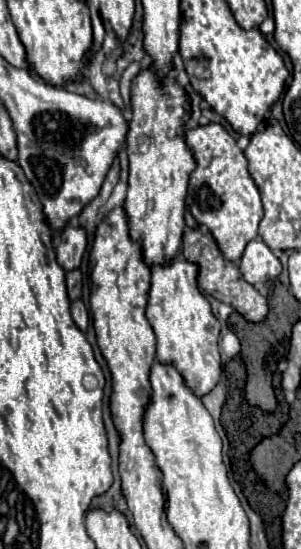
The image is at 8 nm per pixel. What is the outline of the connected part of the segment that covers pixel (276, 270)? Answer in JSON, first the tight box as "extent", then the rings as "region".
{"extent":[240,237,282,285],"region":[[[256,237],[252,239],[246,249],[244,249],[244,255],[240,259],[240,273],[244,277],[244,281],[248,281],[250,285],[262,281],[270,281],[270,279],[276,279],[282,271],[282,265],[280,261],[272,255],[272,251],[268,249],[268,245]]]}

